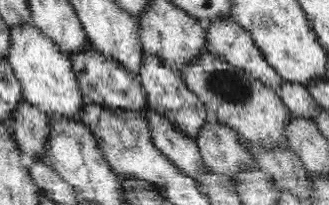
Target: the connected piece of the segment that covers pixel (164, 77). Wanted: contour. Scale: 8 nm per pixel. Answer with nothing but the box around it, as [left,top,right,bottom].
[137,52,207,138]

